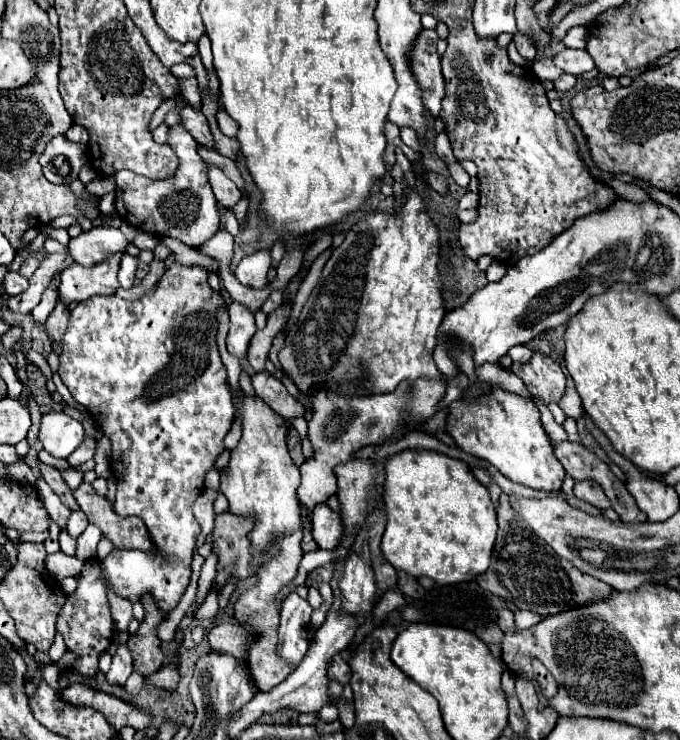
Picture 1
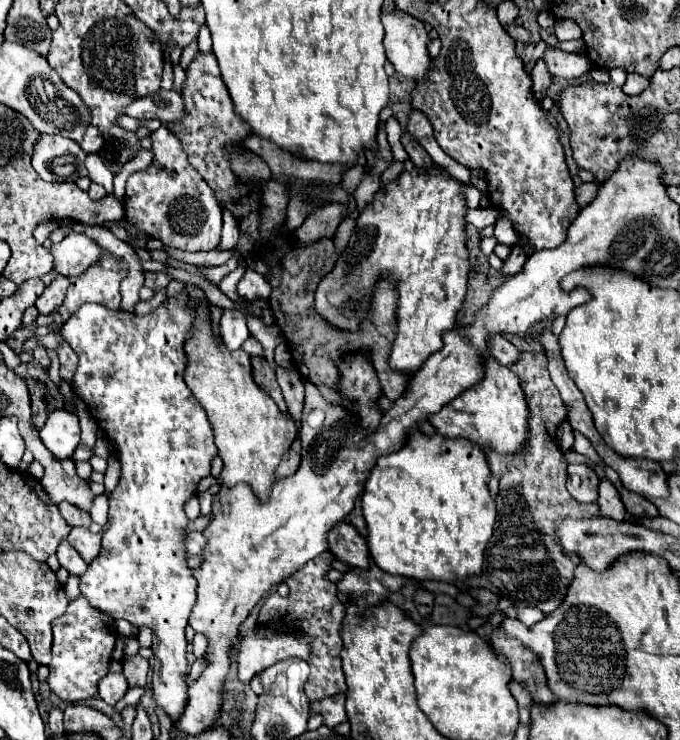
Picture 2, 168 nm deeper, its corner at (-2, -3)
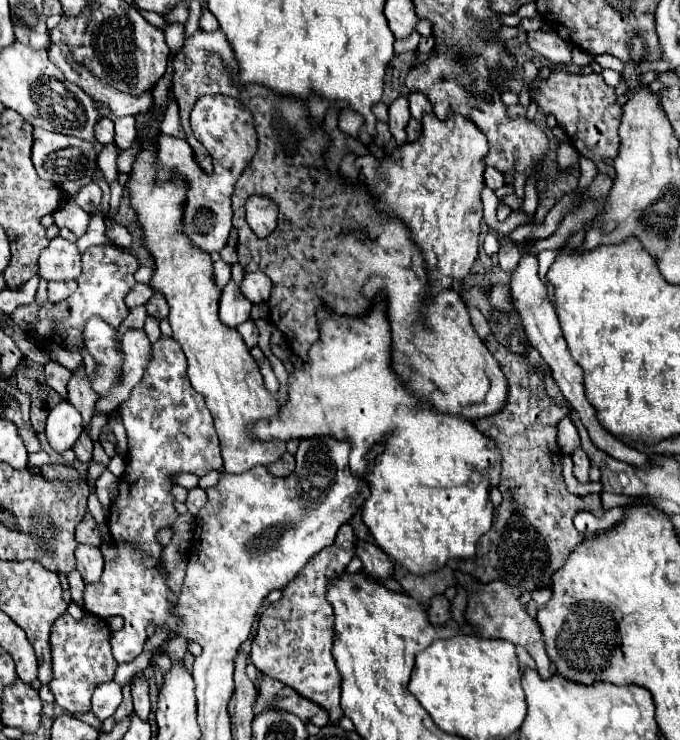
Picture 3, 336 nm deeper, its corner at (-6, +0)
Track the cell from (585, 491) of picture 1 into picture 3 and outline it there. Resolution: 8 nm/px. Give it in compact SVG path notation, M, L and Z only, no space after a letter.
M578 447L572 453L572 461L574 461L574 475L580 483L588 483L588 469L590 469L590 459L586 457L586 453Z

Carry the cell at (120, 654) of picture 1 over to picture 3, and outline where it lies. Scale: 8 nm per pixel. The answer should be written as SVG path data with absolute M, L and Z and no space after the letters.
M114 681L104 683L104 685L96 687L96 691L92 695L92 713L96 719L104 721L114 715L114 711L118 709L120 703L122 703L122 687Z

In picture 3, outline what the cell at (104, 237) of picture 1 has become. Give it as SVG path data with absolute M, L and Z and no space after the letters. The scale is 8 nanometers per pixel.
M54 237L40 253L38 275L46 281L70 281L80 275L80 253L74 243Z

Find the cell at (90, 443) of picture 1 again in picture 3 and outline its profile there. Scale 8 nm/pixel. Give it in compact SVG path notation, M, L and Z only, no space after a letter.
M86 431L78 437L78 441L74 443L72 451L76 453L76 459L82 461L82 463L88 463L92 459L92 441L90 441L90 437L88 437Z

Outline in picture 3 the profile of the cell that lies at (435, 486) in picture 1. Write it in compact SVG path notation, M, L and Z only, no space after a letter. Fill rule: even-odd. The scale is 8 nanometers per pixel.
M376 303L362 319L346 317L346 315L336 315L328 307L322 307L316 311L318 323L320 323L320 339L310 347L308 351L308 361L302 365L302 369L294 369L288 379L288 401L284 407L280 407L280 413L276 419L270 421L260 421L248 427L248 435L258 441L268 441L268 439L280 439L280 441L290 441L290 439L308 439L316 435L332 435L334 439L348 440L351 444L349 455L349 467L353 474L359 474L360 477L368 481L370 485L370 497L366 499L362 507L362 521L370 529L372 537L376 543L384 549L384 553L394 561L404 565L410 573L432 573L438 571L446 565L448 559L470 559L476 555L476 543L478 539L490 531L492 519L494 519L494 505L490 501L490 491L492 487L498 485L500 481L500 451L494 447L492 439L478 431L474 423L464 423L464 419L456 419L454 415L440 415L440 411L432 411L432 407L424 407L424 403L416 403L412 395L408 395L408 387L396 379L396 373L392 367L388 367L388 343L392 343L392 337L388 335L388 319L384 319L384 307ZM374 445L382 445L384 451L371 463L365 459L365 455Z

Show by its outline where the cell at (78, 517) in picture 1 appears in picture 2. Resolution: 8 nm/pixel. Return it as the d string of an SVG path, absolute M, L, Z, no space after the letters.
M107 522L97 534L92 534L88 528L82 528L82 526L72 528L72 532L68 534L68 542L78 550L78 554L80 554L86 562L92 562L100 553L102 548L102 535L108 527L109 522Z

